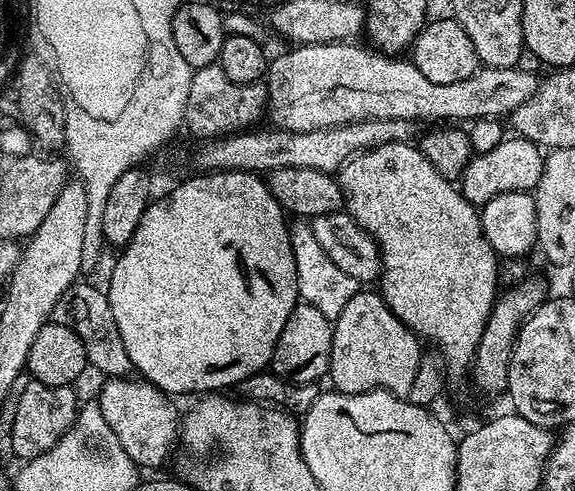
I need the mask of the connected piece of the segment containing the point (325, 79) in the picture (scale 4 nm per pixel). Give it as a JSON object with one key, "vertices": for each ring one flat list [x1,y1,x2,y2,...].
{"vertices":[[340,42,337,44,301,44,291,46,288,52,283,52,279,57,270,61,265,83,267,86,267,106,269,109,269,120,271,120,276,129,285,132,308,132,309,130,317,130,318,128,332,128,338,124,352,124,358,120,409,120,418,122,418,120,437,119,437,122,463,122,459,120,467,120,466,122,474,122,476,120,490,120,492,118,507,118,514,112,517,106,521,106,521,102,525,102,532,94,539,89,541,80,534,72,526,72,518,66,512,68,491,68,480,67,479,71,474,72,469,78,461,78,461,82,429,82,429,78,425,78,425,74,421,74,421,70,417,70,417,66,410,60,399,60,398,55,384,54,378,50,372,50,370,47,358,48,355,42]]}

